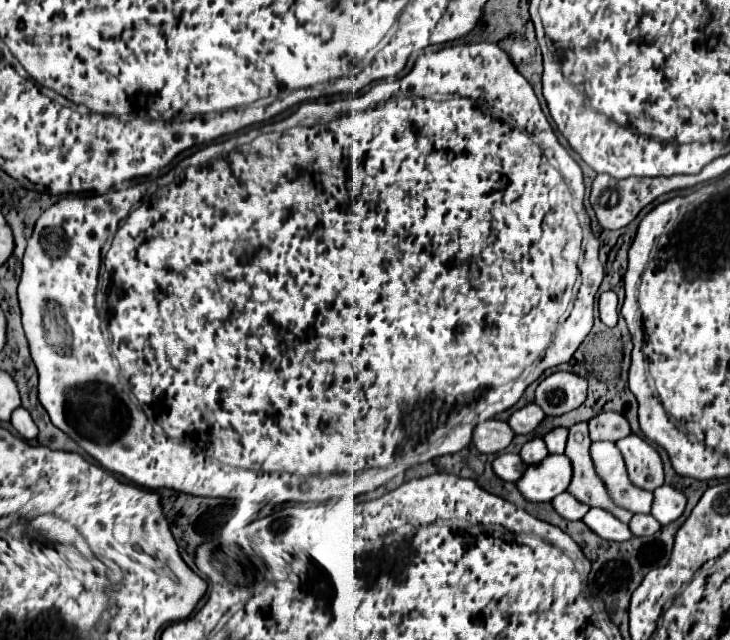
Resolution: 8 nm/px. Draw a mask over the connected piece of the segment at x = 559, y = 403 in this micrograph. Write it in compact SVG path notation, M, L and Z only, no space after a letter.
M553 372L537 386L535 402L547 416L561 416L585 402L587 386L587 380L573 372Z

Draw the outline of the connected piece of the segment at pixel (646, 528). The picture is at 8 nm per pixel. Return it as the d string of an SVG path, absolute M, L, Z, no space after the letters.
M635 514L629 522L629 528L633 536L651 536L661 528L661 524L651 514Z

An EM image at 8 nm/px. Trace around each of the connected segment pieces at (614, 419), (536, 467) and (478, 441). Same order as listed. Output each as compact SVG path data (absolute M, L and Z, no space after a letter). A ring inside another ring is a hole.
M603 412L589 420L589 432L591 440L607 440L607 442L617 442L625 436L631 434L631 426L623 414L617 412Z
M549 454L541 464L533 464L519 478L519 492L531 502L551 502L571 484L573 466L563 454Z
M485 420L485 422L477 424L477 428L473 432L473 444L479 452L493 454L493 452L505 450L511 444L513 436L515 436L515 432L511 430L511 426L507 422Z

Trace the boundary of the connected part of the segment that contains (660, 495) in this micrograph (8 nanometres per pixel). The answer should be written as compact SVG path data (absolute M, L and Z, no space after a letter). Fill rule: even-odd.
M663 484L663 486L659 486L653 494L655 494L655 504L653 504L651 514L653 514L663 526L669 524L669 522L673 522L673 520L677 520L677 518L683 514L683 510L685 510L685 506L687 506L687 496L685 496L683 492L675 490L675 488L669 486L669 484Z

